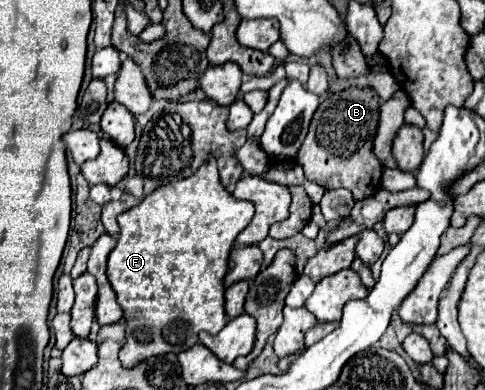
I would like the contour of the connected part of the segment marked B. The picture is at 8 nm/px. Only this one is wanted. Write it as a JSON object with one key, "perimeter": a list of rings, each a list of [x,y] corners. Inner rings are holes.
{"perimeter":[[[346,88],[322,98],[296,160],[308,180],[320,184],[324,190],[346,188],[354,200],[364,200],[380,190],[384,170],[380,160],[372,154],[372,138],[376,136],[380,116],[380,96],[376,90],[372,94],[364,88]],[[372,94],[376,94],[376,98],[372,98]]]}

